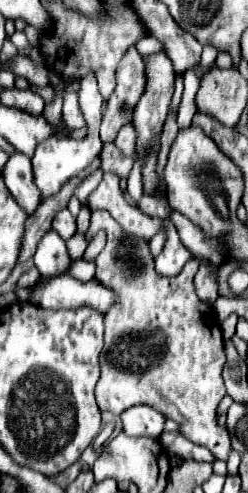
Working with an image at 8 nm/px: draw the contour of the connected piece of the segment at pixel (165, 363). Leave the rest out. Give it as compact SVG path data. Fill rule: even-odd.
M95 210L91 214L91 224L105 228L107 232L107 244L101 250L101 254L95 259L96 272L94 278L99 280L101 284L113 288L117 292L117 304L105 314L105 346L101 352L101 376L99 382L95 386L95 398L97 398L97 406L101 412L109 410L113 414L121 414L123 410L137 406L137 404L149 404L153 408L157 408L159 412L163 412L167 418L175 420L181 424L181 434L211 450L211 454L217 460L227 462L229 454L231 454L231 434L227 428L221 428L217 424L217 404L223 400L225 396L225 382L223 382L223 364L225 364L225 350L223 350L223 334L219 328L219 320L213 314L213 308L203 304L193 288L193 276L199 268L199 260L189 260L189 264L185 264L185 268L181 270L179 276L175 278L165 278L159 276L153 268L153 260L147 252L147 242L145 240L137 240L133 236L129 236L105 210ZM139 334L139 346L135 342L135 346L125 346L125 342L113 342L119 336L133 336ZM145 334L157 334L157 346L151 344L141 344L145 342Z

